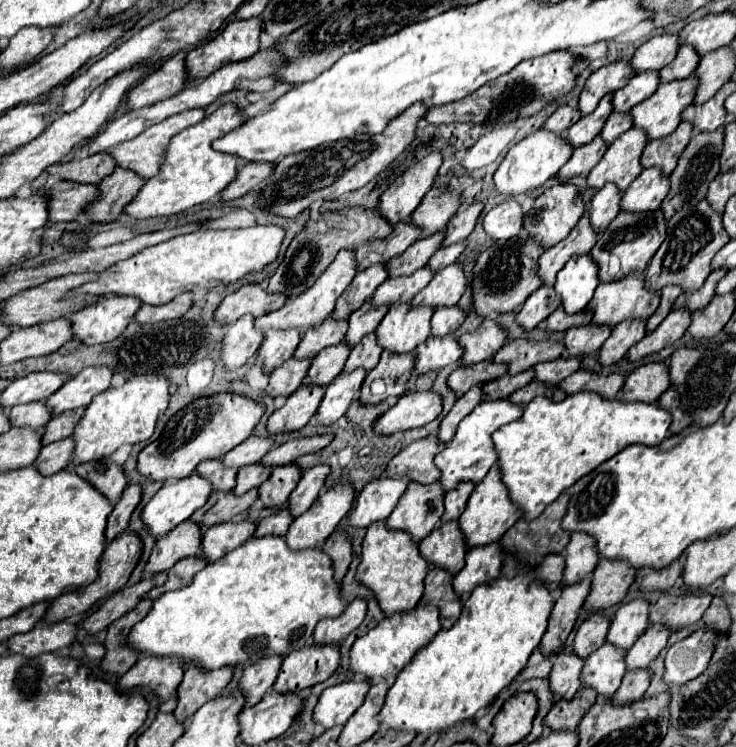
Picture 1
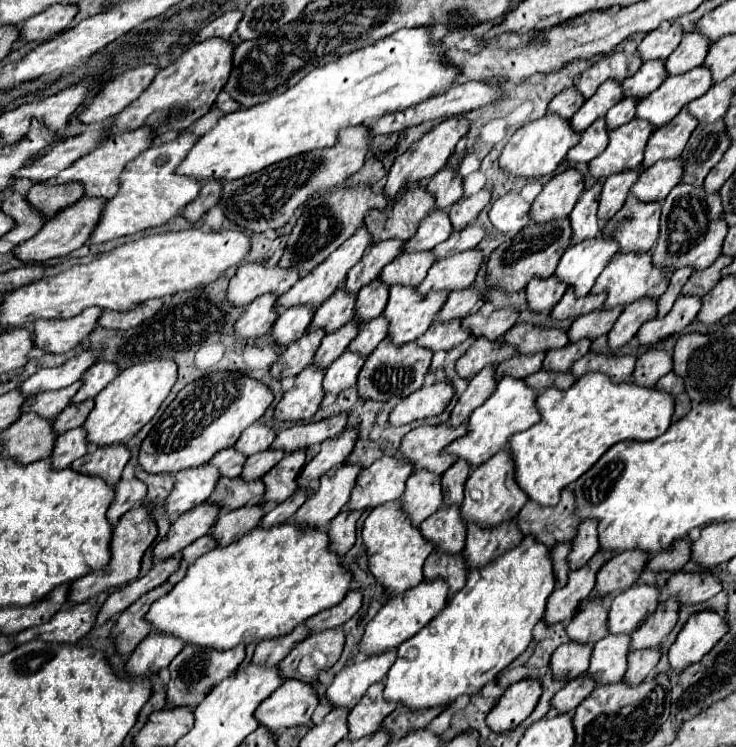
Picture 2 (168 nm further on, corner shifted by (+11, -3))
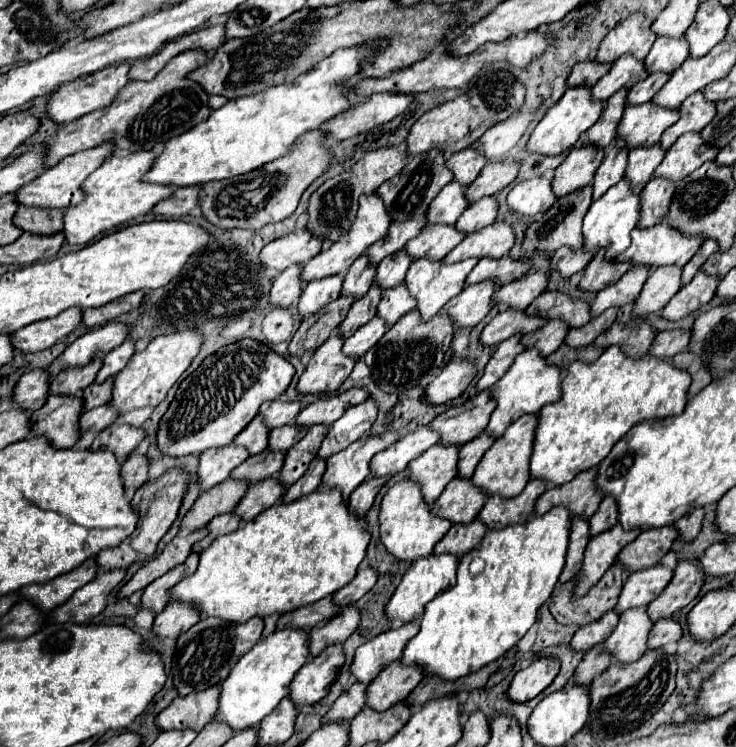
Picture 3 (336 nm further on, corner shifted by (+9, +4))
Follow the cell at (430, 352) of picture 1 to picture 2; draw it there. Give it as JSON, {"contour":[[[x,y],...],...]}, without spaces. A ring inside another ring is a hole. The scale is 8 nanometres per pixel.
{"contour":[[[451,319],[451,321],[435,321],[425,335],[417,339],[423,347],[429,347],[433,351],[449,351],[455,345],[463,343],[469,337],[469,331],[461,325],[461,319]]]}

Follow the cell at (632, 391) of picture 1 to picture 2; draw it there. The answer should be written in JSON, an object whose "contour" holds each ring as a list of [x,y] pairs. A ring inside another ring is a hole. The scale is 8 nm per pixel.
{"contour":[[[649,349],[637,359],[633,381],[637,385],[655,385],[663,375],[673,369],[673,359],[665,349]]]}

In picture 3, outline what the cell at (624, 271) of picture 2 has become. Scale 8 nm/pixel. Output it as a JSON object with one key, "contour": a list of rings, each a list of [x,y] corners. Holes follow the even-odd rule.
{"contour":[[[661,222],[653,228],[645,230],[633,230],[631,232],[631,246],[617,256],[619,262],[631,262],[631,266],[647,266],[647,268],[659,268],[659,266],[677,266],[683,268],[691,256],[699,250],[701,238],[693,236],[687,238],[673,230],[669,224]]]}

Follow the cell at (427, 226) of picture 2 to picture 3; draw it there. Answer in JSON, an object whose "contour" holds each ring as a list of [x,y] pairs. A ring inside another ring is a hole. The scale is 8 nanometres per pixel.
{"contour":[[[449,182],[431,202],[427,210],[427,224],[455,224],[461,212],[467,208],[463,186],[457,182]]]}

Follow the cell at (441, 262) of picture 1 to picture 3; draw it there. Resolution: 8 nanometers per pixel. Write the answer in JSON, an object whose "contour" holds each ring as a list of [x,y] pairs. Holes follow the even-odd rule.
{"contour":[[[487,196],[487,198],[481,198],[477,200],[475,204],[471,204],[457,220],[457,228],[459,232],[463,234],[469,234],[469,232],[479,232],[481,228],[489,226],[497,216],[497,200],[495,196]]]}

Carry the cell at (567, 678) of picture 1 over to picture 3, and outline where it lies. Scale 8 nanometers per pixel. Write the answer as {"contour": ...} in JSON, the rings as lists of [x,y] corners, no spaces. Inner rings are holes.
{"contour":[[[611,610],[611,612],[607,612],[607,616],[603,616],[603,618],[597,620],[595,624],[581,626],[581,628],[575,632],[575,636],[573,636],[571,644],[569,644],[571,650],[575,650],[575,652],[583,652],[583,654],[585,654],[585,652],[591,650],[595,644],[605,642],[607,636],[611,634],[611,630],[615,628],[617,620],[619,620],[617,612]]]}

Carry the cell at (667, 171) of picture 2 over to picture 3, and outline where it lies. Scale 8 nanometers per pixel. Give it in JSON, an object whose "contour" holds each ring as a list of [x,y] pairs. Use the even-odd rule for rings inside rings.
{"contour":[[[689,132],[677,138],[677,142],[667,150],[663,162],[655,170],[655,176],[667,178],[671,182],[683,180],[683,176],[689,176],[693,170],[697,170],[703,162],[715,160],[717,150],[707,146],[699,132]]]}

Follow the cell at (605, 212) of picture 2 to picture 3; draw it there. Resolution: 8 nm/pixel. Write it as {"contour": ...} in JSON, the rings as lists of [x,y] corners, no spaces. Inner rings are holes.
{"contour":[[[659,144],[645,146],[645,148],[633,148],[629,152],[625,180],[629,182],[629,186],[635,194],[639,194],[643,190],[643,186],[651,180],[655,168],[663,160],[663,156],[665,156],[665,150],[661,150]]]}

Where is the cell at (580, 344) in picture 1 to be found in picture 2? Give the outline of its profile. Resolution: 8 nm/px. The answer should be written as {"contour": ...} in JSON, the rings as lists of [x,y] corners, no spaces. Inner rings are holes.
{"contour":[[[613,307],[613,309],[595,309],[587,315],[581,315],[573,321],[569,329],[569,339],[579,341],[579,339],[597,339],[599,335],[605,335],[613,329],[617,317],[621,315],[623,307]]]}

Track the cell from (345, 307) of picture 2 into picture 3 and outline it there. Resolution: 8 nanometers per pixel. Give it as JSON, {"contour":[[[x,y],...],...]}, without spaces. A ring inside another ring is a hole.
{"contour":[[[359,256],[351,264],[347,276],[343,278],[343,294],[341,296],[353,296],[355,300],[363,298],[373,284],[373,276],[375,276],[375,266],[367,264],[367,256]]]}

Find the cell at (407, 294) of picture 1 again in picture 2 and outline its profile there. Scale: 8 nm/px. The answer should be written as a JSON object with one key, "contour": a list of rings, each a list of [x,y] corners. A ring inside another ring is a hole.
{"contour":[[[415,251],[415,253],[401,253],[381,271],[381,279],[387,285],[405,283],[405,285],[419,285],[429,267],[435,263],[433,251]]]}

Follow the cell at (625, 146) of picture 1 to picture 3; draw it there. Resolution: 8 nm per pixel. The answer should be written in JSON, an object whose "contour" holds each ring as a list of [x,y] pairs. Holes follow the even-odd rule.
{"contour":[[[653,102],[627,106],[617,126],[615,140],[623,140],[627,148],[657,144],[663,130],[679,120],[679,110],[667,110]]]}

